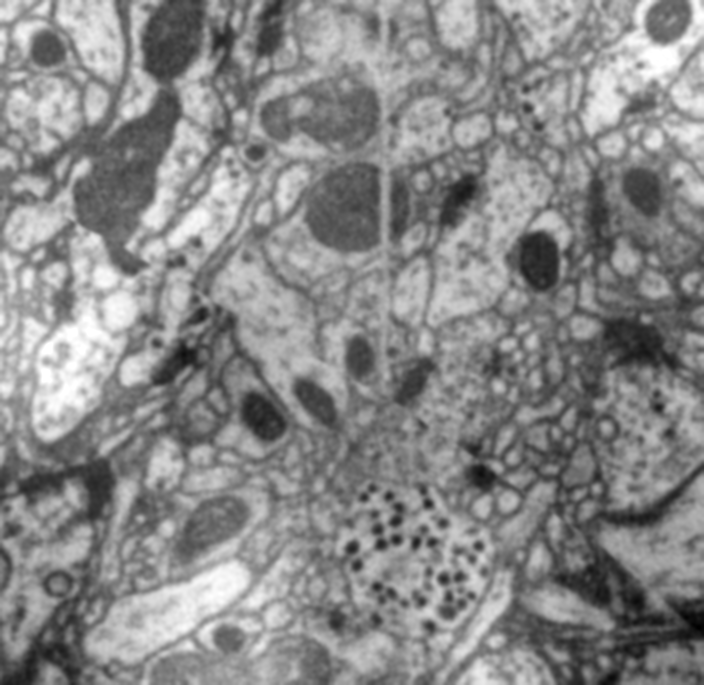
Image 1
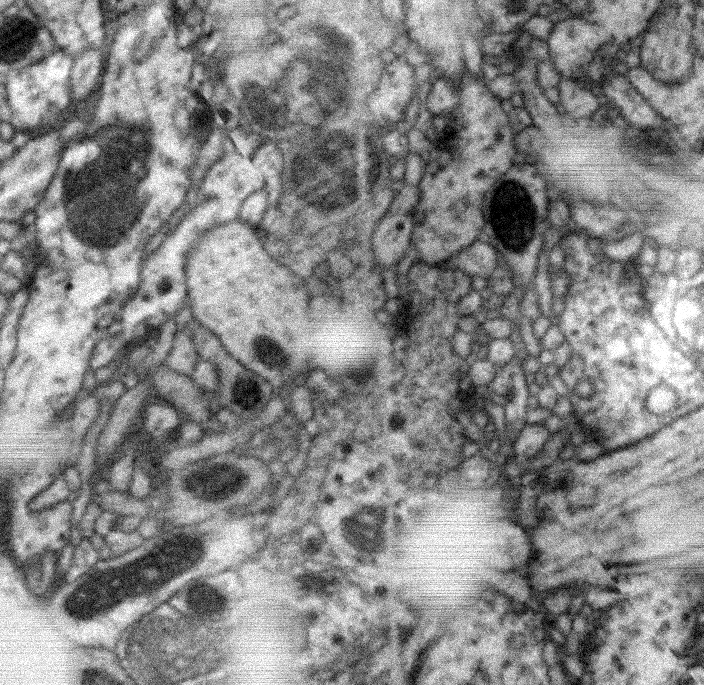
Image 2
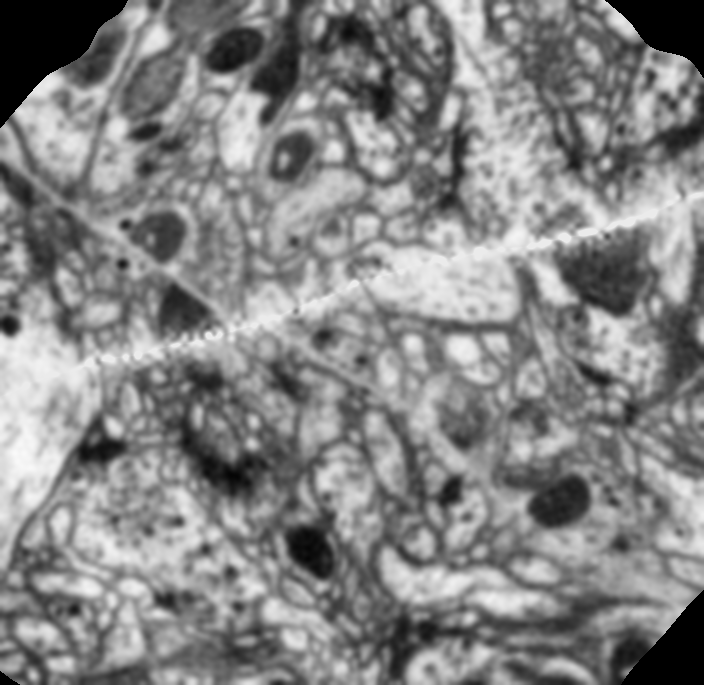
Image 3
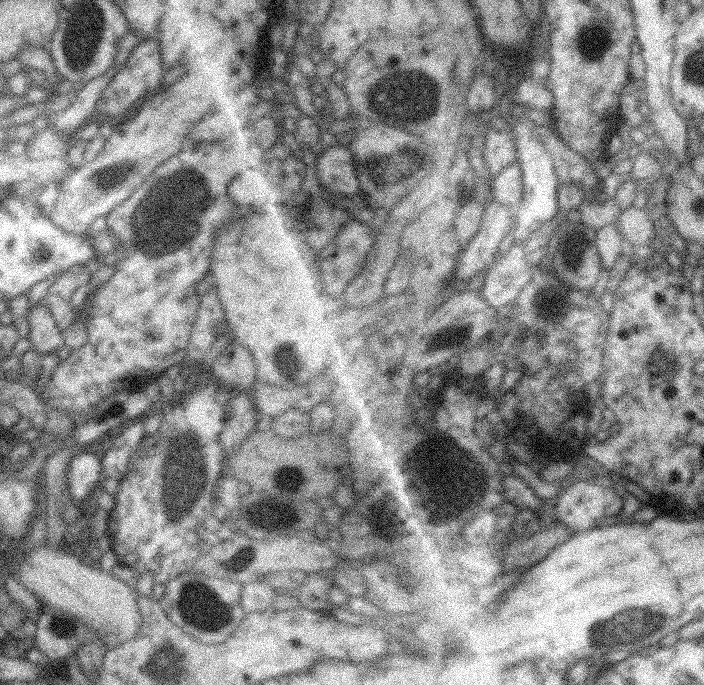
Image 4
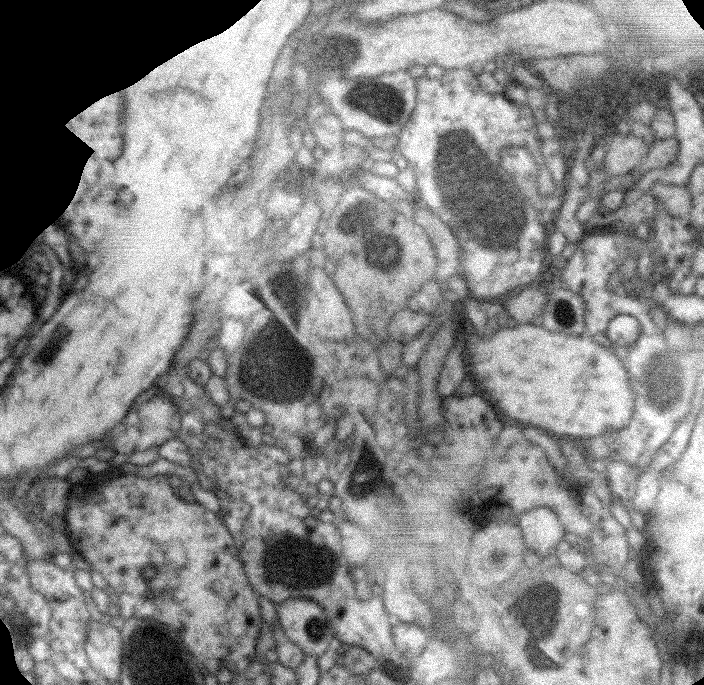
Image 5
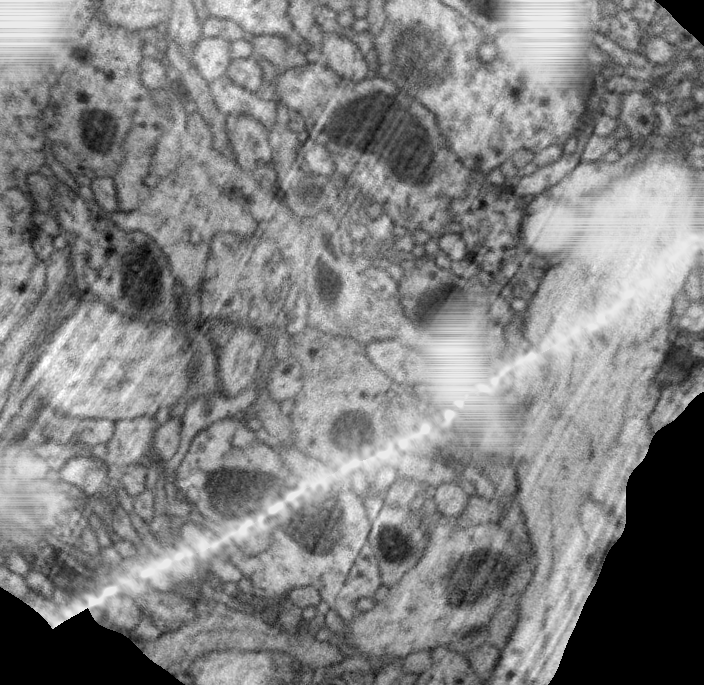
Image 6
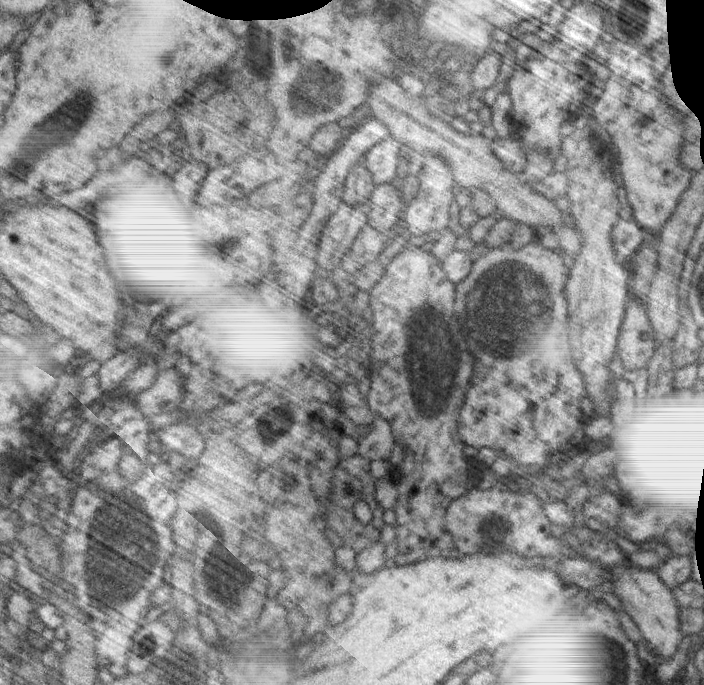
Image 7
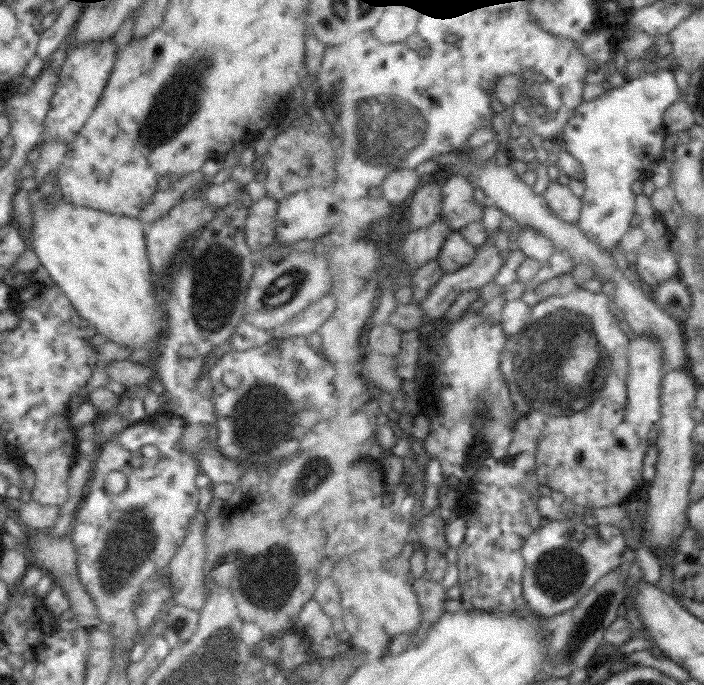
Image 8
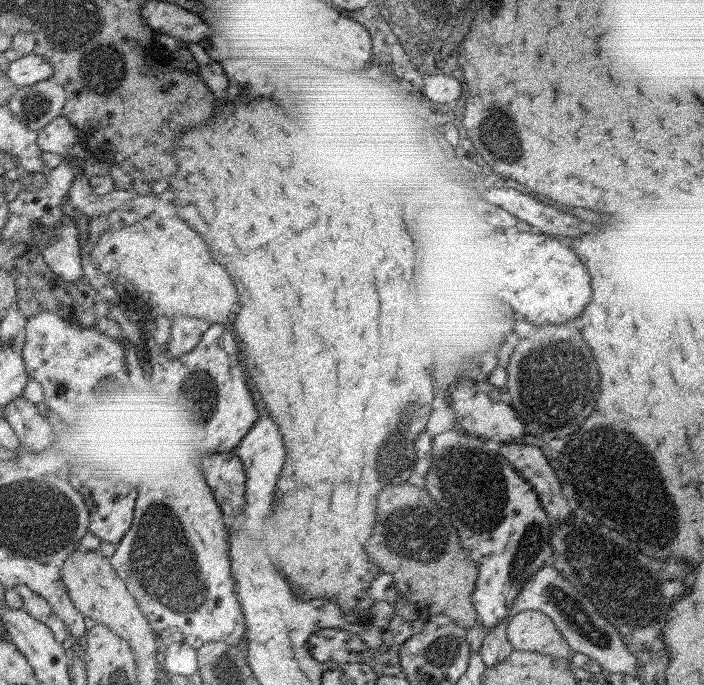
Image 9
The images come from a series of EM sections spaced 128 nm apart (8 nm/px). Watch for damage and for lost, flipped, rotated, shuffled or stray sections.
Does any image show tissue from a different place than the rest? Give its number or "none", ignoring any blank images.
9

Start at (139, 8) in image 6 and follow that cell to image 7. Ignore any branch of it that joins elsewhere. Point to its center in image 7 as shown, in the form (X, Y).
(473, 159)

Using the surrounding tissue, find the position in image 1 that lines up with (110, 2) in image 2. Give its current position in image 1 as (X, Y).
(124, 10)

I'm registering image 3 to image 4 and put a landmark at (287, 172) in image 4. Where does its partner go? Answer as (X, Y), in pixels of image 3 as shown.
(553, 359)

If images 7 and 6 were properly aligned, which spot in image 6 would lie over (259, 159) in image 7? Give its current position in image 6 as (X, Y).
(138, 134)

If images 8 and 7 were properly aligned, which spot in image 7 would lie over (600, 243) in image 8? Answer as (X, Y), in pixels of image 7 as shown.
(538, 186)

